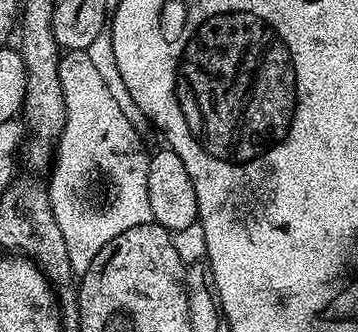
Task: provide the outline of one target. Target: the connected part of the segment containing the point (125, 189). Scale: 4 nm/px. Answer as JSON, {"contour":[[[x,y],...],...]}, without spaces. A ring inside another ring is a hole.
{"contour":[[[72,49],[61,54],[58,63],[60,87],[66,104],[66,126],[56,142],[56,156],[49,174],[48,192],[54,218],[66,240],[75,274],[88,271],[92,259],[116,235],[124,235],[132,227],[154,221],[152,203],[148,203],[148,167],[151,154],[146,153],[143,134],[128,123],[116,99],[104,84],[86,52]],[[102,173],[110,184],[110,202],[97,209],[90,198],[90,188]]]}

